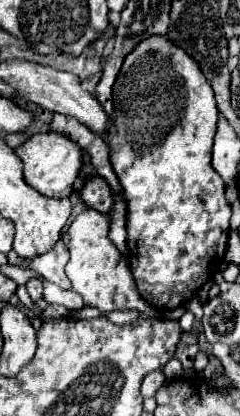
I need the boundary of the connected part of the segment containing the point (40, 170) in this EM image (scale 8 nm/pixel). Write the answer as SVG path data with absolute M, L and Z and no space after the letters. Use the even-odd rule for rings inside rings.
M38 133L30 137L24 145L16 149L16 155L20 157L24 165L24 179L28 185L32 185L38 193L62 199L72 193L72 183L76 181L80 169L82 169L82 151L76 143L72 143L66 135L60 133Z

